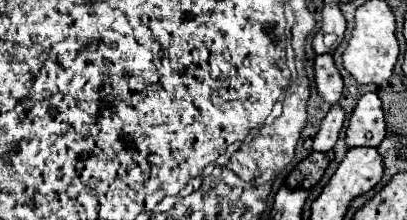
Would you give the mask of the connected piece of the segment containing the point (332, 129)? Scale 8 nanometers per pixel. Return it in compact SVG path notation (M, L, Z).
M334 104L330 108L330 112L324 116L322 124L320 124L320 130L314 138L314 150L316 152L330 152L338 140L338 134L342 130L342 124L344 124L344 110L340 104Z

